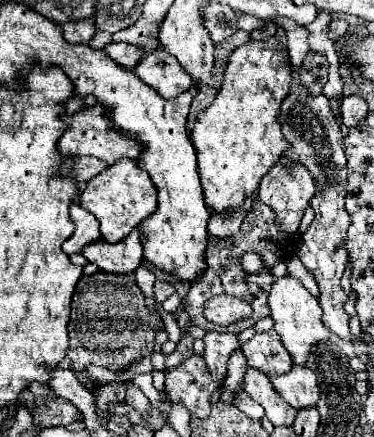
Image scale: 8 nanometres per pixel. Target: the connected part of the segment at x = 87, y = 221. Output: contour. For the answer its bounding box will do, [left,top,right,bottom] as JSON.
[63,204,103,254]

